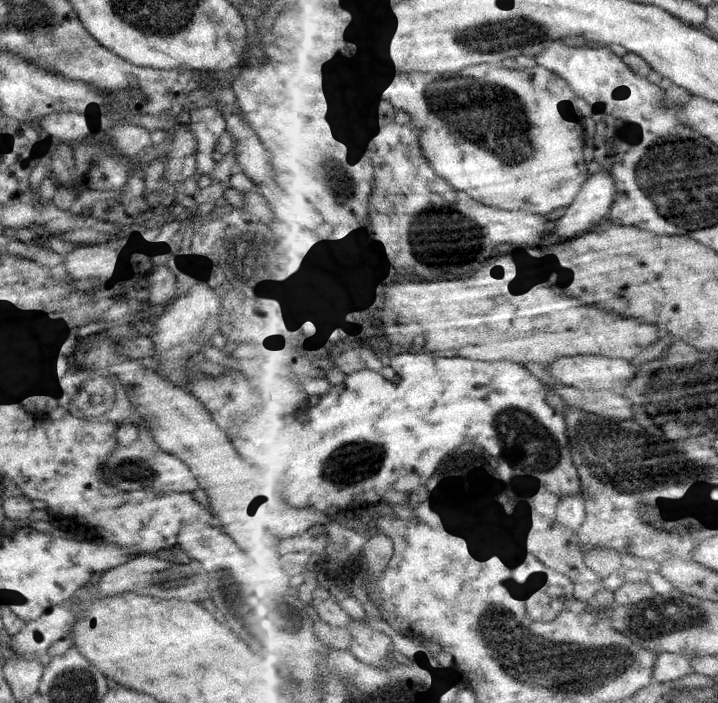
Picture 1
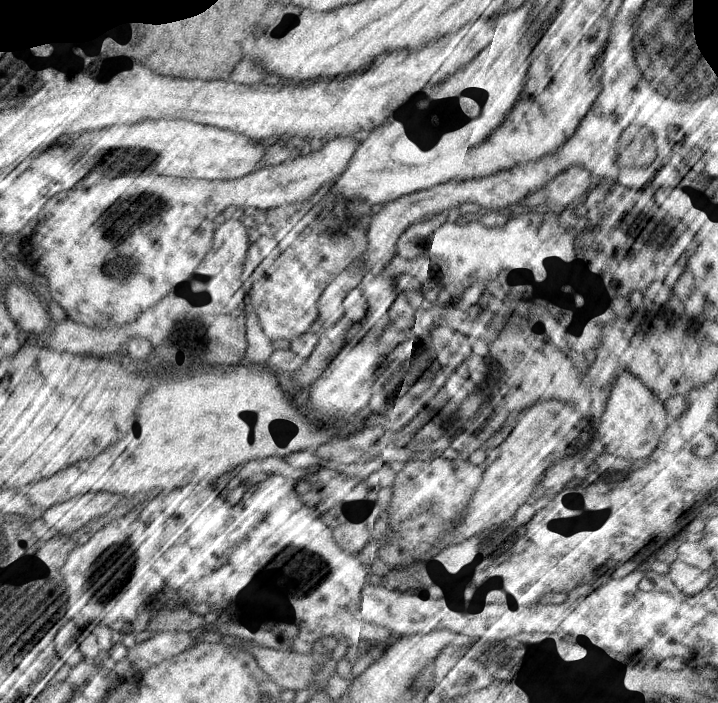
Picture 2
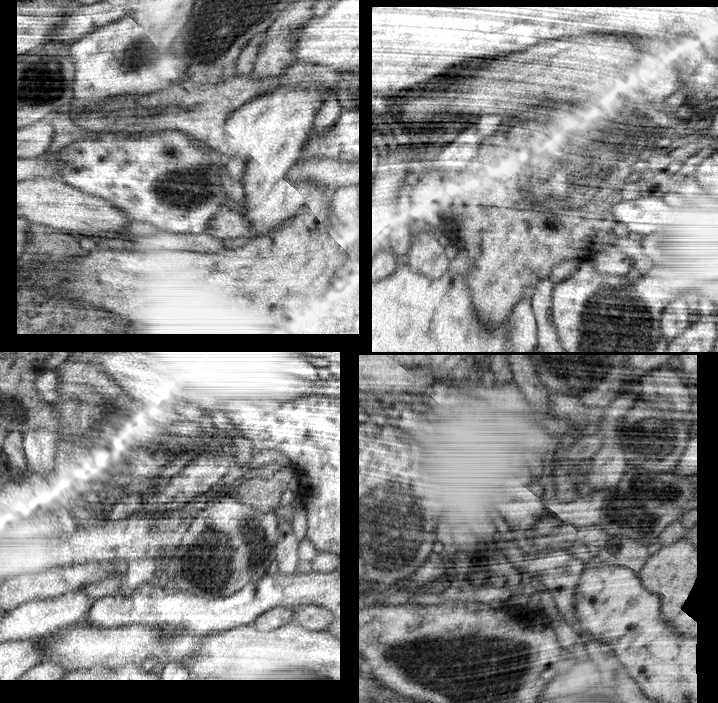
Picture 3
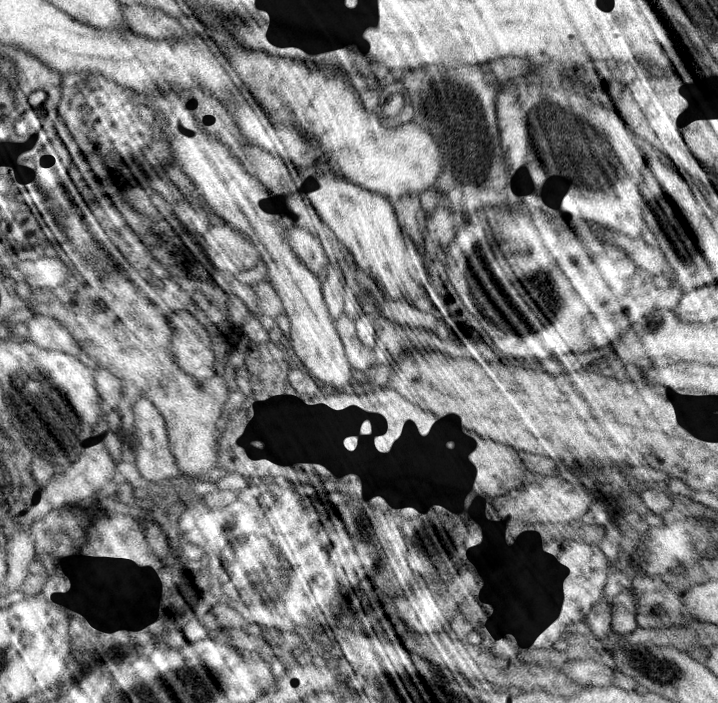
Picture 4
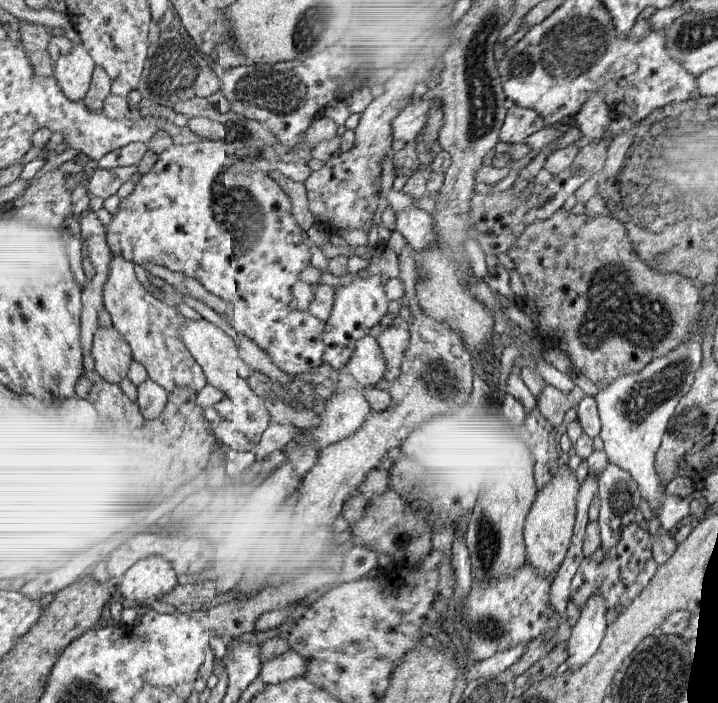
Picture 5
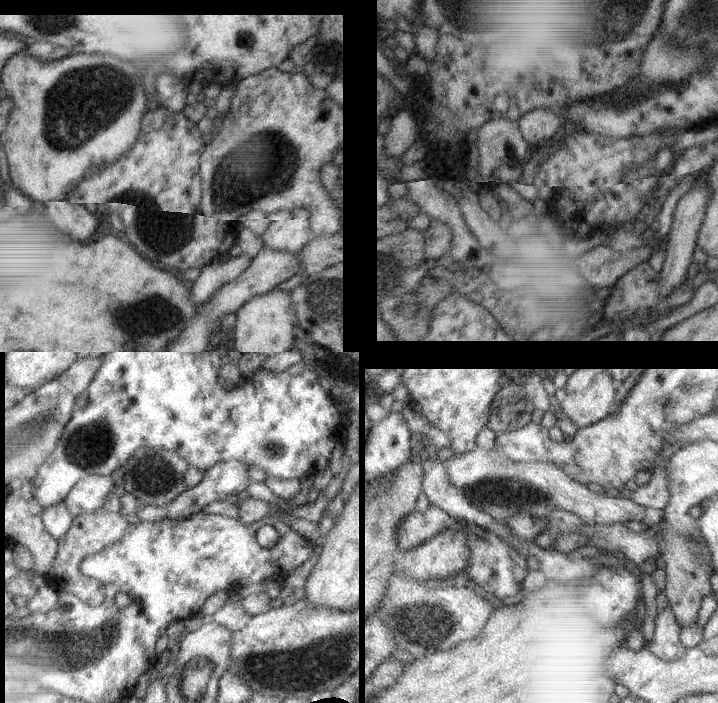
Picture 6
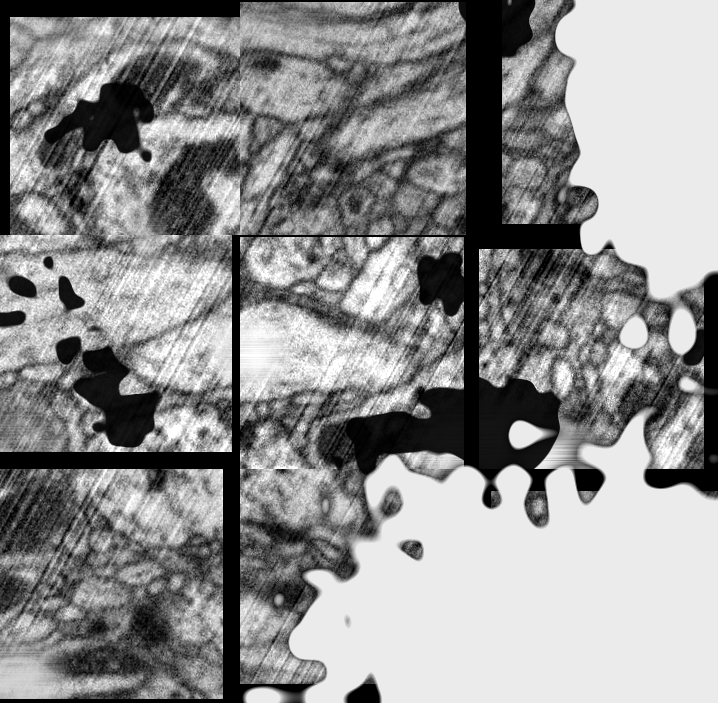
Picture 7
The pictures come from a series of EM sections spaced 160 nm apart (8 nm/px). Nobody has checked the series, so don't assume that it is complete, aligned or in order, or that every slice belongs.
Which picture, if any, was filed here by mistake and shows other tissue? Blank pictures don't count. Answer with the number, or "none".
5

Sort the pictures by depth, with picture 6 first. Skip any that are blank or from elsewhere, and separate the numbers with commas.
6, 1, 2, 7, 4, 3

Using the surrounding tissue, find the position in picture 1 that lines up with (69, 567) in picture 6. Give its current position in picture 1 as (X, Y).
(560, 579)

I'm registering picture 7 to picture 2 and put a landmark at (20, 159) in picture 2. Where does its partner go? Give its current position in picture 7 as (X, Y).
(87, 76)

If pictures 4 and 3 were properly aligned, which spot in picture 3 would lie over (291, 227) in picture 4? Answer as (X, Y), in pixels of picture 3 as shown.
(395, 133)

